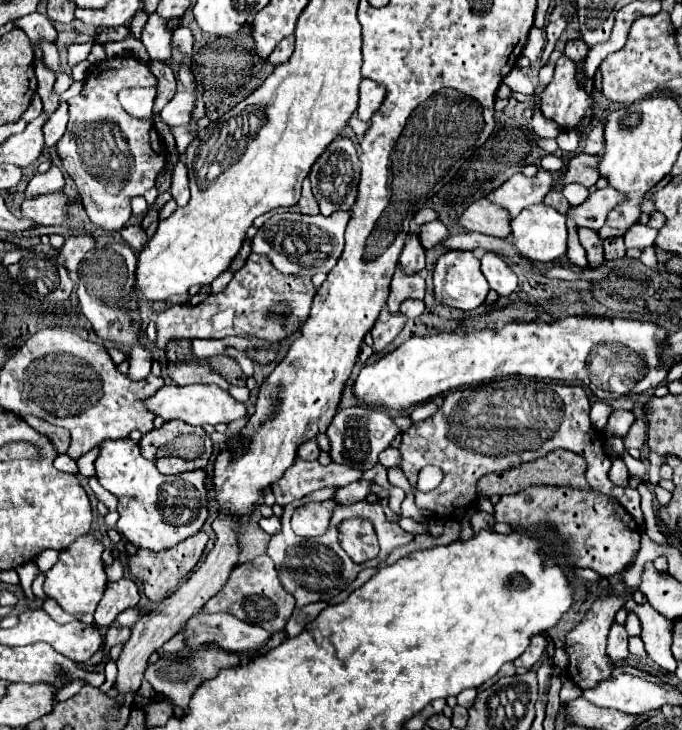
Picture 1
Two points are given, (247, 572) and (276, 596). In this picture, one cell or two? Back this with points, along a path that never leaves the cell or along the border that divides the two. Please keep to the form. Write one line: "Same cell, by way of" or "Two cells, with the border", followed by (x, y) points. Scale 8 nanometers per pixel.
Same cell, by way of (269, 589)

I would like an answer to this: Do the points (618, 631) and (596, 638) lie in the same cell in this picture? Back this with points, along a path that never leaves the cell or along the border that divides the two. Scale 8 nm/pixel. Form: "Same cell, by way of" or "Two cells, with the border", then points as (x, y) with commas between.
Two cells, with the border (615, 622), (612, 625), (612, 628), (610, 629), (606, 647), (608, 659), (610, 660), (610, 663), (613, 663), (615, 666)

